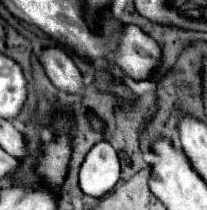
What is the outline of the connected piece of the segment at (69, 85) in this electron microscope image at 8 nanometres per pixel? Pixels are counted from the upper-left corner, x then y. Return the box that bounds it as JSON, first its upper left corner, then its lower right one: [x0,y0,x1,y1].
[39,47,83,97]

